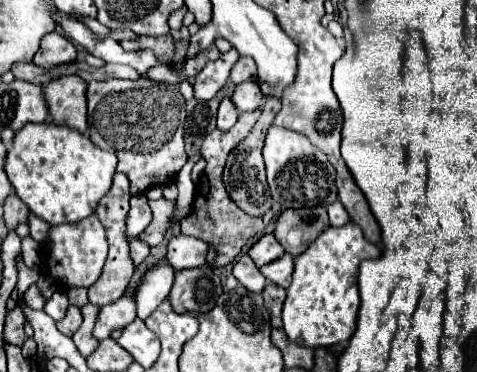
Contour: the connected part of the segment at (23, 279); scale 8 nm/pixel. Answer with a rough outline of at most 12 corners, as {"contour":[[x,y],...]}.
{"contour":[[22,256],[17,257],[18,300],[26,290],[39,279],[39,271],[30,270],[25,266]]}

